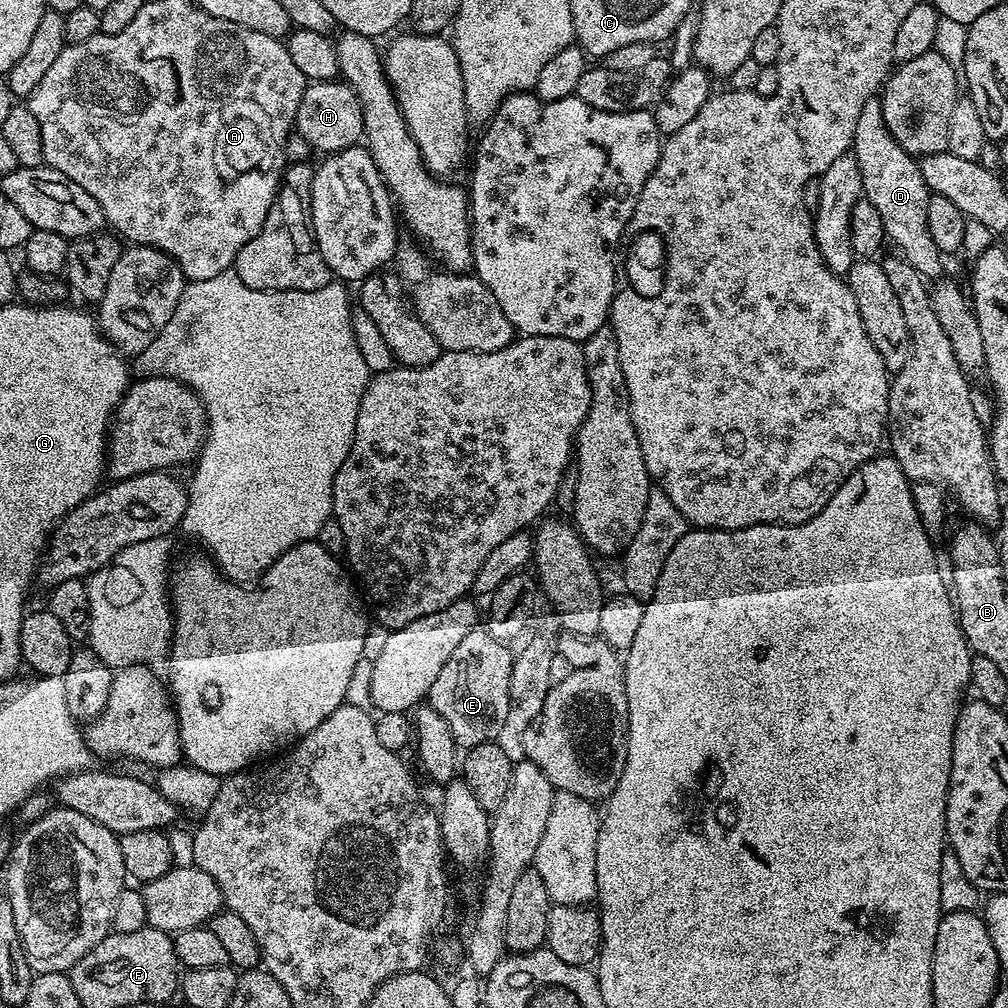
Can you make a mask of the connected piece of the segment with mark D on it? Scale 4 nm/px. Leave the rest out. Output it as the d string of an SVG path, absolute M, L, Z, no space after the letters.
M872 97L863 103L855 122L851 151L862 175L863 197L872 202L878 214L882 215L885 237L894 242L901 257L921 276L928 280L937 279L943 273L944 254L934 245L926 221L932 193L922 177L919 161L902 150L890 134L879 97Z

